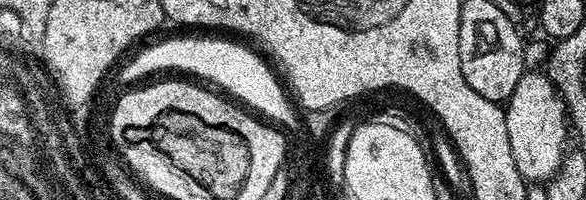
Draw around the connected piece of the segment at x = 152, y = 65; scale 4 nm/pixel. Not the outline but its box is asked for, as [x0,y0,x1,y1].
[120,38,297,128]

